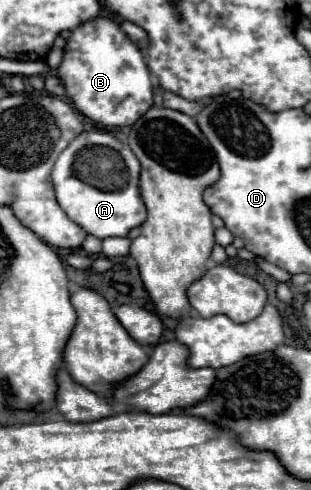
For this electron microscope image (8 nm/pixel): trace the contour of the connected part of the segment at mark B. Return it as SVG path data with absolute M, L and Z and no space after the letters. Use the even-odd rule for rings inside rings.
M96 16L72 30L58 66L58 78L74 108L102 126L132 126L152 106L150 70L136 44L108 16Z

